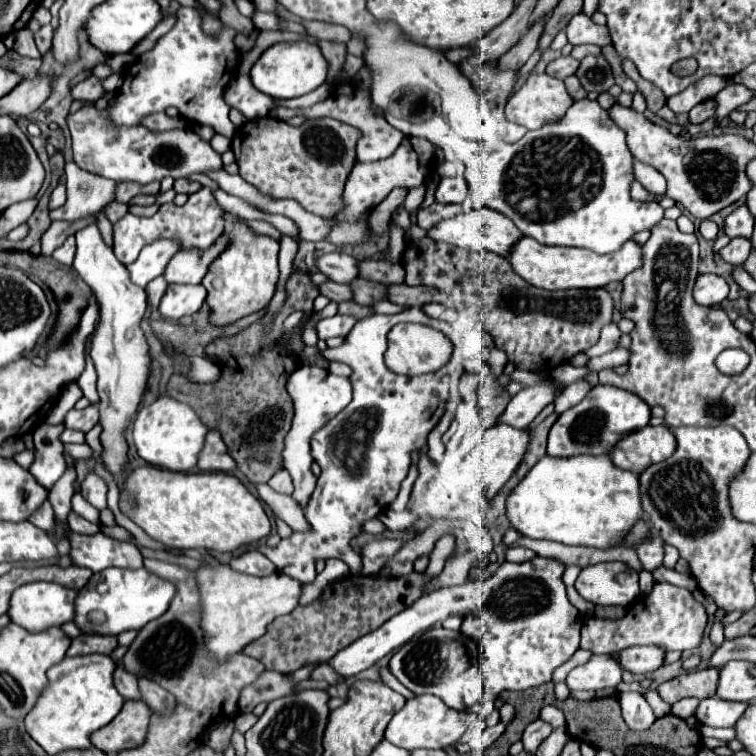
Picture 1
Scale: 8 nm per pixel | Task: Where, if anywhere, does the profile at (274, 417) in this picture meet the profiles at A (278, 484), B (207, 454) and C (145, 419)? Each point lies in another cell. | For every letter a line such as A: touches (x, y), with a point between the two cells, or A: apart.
A: touches (273, 474)
B: touches (225, 445)
C: touches (191, 407)

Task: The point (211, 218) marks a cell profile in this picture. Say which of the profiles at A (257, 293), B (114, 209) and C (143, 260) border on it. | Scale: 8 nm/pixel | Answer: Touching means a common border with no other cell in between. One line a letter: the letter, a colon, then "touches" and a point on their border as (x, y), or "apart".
A: touches (224, 222)
B: touches (120, 218)
C: touches (153, 242)

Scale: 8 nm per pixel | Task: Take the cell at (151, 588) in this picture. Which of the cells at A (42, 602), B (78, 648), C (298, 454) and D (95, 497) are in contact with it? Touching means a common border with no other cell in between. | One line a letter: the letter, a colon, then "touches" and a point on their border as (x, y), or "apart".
A: touches (74, 606)
B: touches (98, 634)
C: apart
D: apart

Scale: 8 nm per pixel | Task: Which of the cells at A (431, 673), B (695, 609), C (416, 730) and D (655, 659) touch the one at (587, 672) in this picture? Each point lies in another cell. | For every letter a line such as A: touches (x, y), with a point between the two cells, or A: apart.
A: apart
B: touches (601, 653)
C: apart
D: touches (620, 664)

